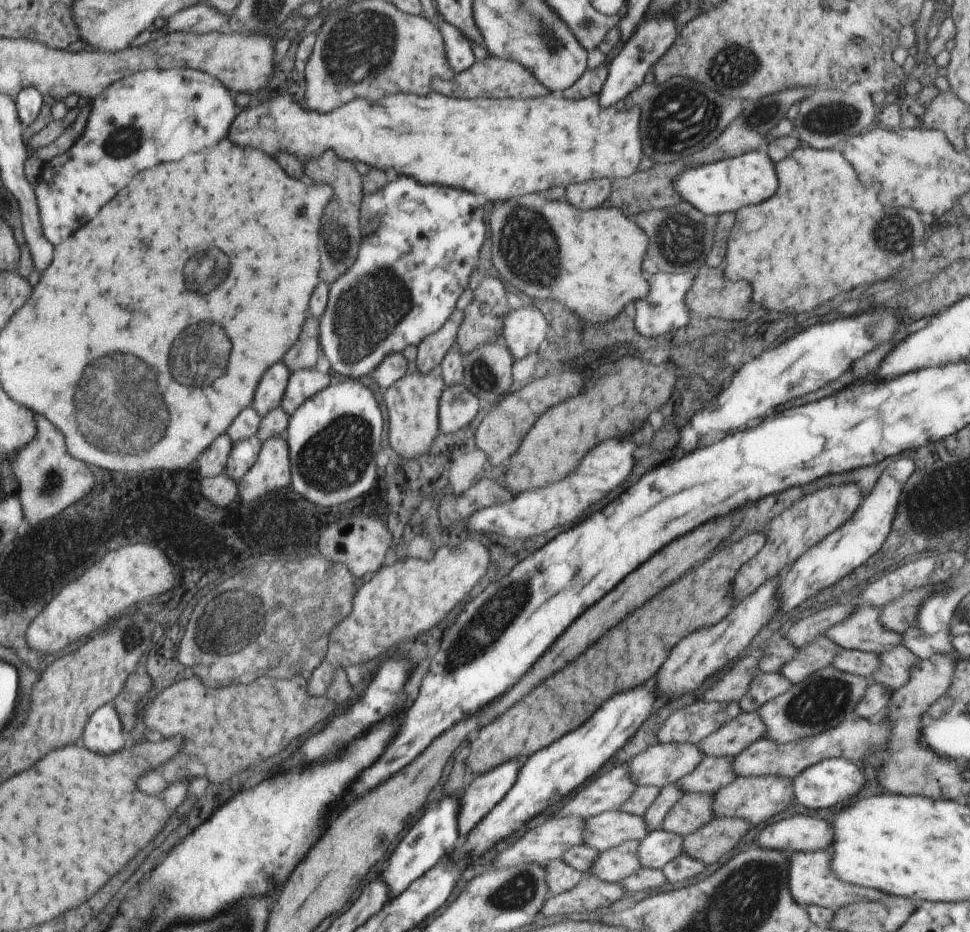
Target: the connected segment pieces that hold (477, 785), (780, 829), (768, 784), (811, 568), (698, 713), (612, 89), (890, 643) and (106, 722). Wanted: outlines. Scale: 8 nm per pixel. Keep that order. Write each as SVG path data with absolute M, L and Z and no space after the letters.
M512 758L508 762L502 762L500 766L492 768L488 773L472 777L472 783L464 788L461 795L460 814L458 814L458 833L464 839L489 813L495 808L514 787L517 780L518 770L522 761Z
M802 814L768 825L755 840L760 848L778 850L783 855L796 851L826 851L832 846L832 826L822 818Z
M737 777L713 795L712 812L714 817L742 818L748 824L759 825L775 814L784 812L794 799L792 781L788 778Z
M898 458L894 460L884 472L878 482L872 489L872 492L863 499L858 506L858 510L834 530L826 538L822 538L815 546L812 546L808 552L802 554L791 567L782 574L780 580L780 606L778 612L786 613L799 607L802 602L808 600L810 596L822 592L824 588L836 584L842 580L848 573L866 566L872 554L876 554L883 549L884 542L887 541L888 534L891 533L892 520L896 514L896 508L906 480L912 476L914 464L908 458Z
M700 700L668 716L658 730L660 744L699 744L720 726L741 714L738 702L720 703Z
M674 10L668 14L668 16L659 18L650 18L650 20L643 20L636 28L636 32L632 34L628 42L624 45L624 48L620 51L620 54L616 56L610 66L608 67L608 76L602 91L599 93L600 106L608 108L613 106L620 100L627 100L629 95L637 90L643 83L646 73L656 65L656 62L666 54L666 52L672 47L676 38L679 38L681 34L681 26L676 24L676 13Z
M867 605L856 606L851 616L826 630L826 637L841 649L880 655L884 650L903 645L903 636L882 628L880 610Z
M111 703L96 710L83 731L84 746L88 746L88 750L96 750L98 754L120 753L125 747L123 724L120 724L122 718L118 716Z

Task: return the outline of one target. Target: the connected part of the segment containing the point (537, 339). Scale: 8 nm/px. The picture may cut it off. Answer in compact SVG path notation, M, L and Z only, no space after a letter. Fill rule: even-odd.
M536 306L511 309L502 320L502 339L513 359L538 352L548 335L548 319Z

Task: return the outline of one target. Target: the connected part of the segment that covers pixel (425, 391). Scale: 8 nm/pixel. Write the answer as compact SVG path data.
M439 369L428 374L421 374L420 370L416 370L412 374L406 374L386 390L384 402L388 408L388 440L390 448L398 456L414 460L422 454L429 453L440 433L439 401L445 387Z

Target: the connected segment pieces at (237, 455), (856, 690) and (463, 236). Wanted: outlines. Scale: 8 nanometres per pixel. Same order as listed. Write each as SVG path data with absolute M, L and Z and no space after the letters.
M257 436L247 440L238 440L231 450L231 457L224 473L228 474L232 480L240 481L242 476L256 463L261 446L262 442Z
M830 665L819 669L803 682L794 683L787 692L766 702L757 711L766 726L765 736L776 743L790 743L834 729L856 716L856 704L869 686L868 678L842 672Z
M398 178L390 184L386 184L382 189L373 192L369 196L362 198L360 204L360 234L361 242L358 248L356 261L348 268L342 278L338 278L332 286L330 286L330 294L328 294L326 312L320 318L319 327L319 344L322 346L322 352L326 355L330 367L334 372L342 374L342 377L359 379L362 376L371 375L380 365L380 362L390 354L403 352L408 346L416 346L427 338L430 334L440 330L442 326L452 316L452 312L456 309L456 303L462 293L469 288L469 280L475 267L478 265L480 249L484 240L486 240L486 224L484 224L483 206L476 200L474 194L468 194L464 190L456 190L456 188L442 188L442 186L422 186L418 184L414 178Z

